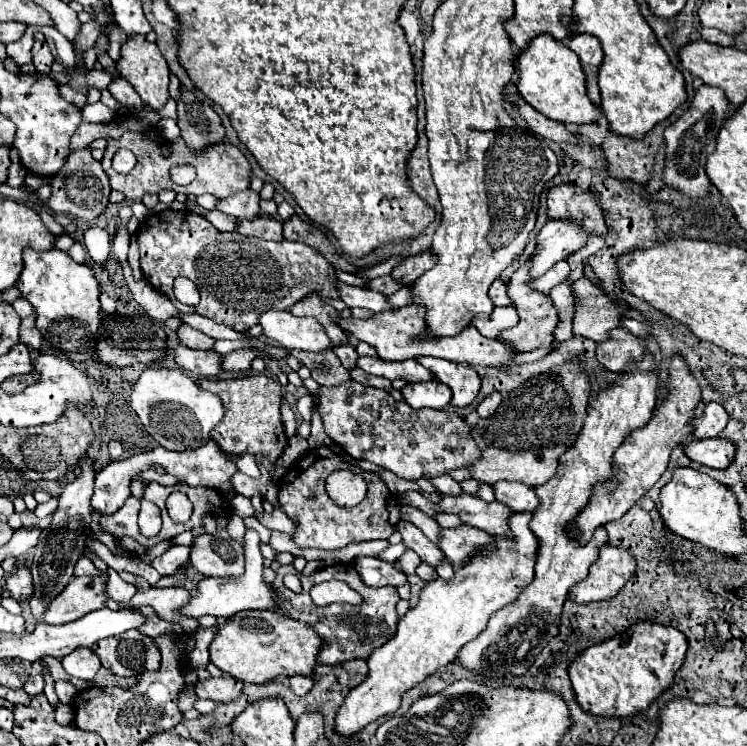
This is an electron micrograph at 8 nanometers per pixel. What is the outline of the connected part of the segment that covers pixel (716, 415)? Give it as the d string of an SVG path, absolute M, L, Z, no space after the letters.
M718 402L706 404L702 416L694 418L690 424L694 428L694 438L714 438L718 436L728 422L726 410Z

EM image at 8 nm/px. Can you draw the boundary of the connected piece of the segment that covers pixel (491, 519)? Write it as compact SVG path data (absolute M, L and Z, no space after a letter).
M462 494L462 496L444 496L442 506L446 512L454 512L468 526L486 530L490 536L510 538L508 518L514 514L502 502L484 502L478 496Z

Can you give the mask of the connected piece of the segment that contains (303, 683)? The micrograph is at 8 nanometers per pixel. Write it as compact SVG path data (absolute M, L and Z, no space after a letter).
M294 676L294 678L290 678L290 688L292 688L298 696L308 694L308 692L312 690L312 686L314 686L312 678L306 678L306 676Z

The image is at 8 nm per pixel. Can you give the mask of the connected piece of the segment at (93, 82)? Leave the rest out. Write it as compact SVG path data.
M92 70L92 72L88 72L86 74L86 80L88 80L88 88L106 88L108 84L110 84L110 80L112 80L112 76L106 72L106 70L102 70L102 72L98 72L98 70Z

